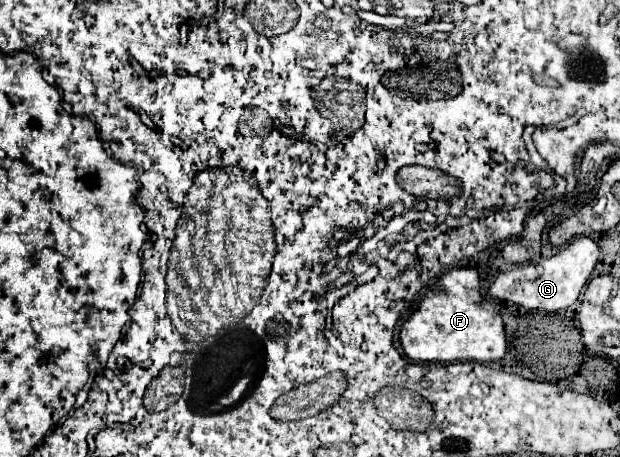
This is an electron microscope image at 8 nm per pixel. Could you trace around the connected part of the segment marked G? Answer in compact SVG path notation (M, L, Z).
M581 236L575 242L571 242L565 250L561 250L559 254L551 258L545 258L529 266L520 267L519 265L510 271L501 273L490 286L488 294L504 302L525 306L529 310L557 312L561 308L569 308L579 298L581 288L589 280L597 260L599 260L599 246L591 238Z

